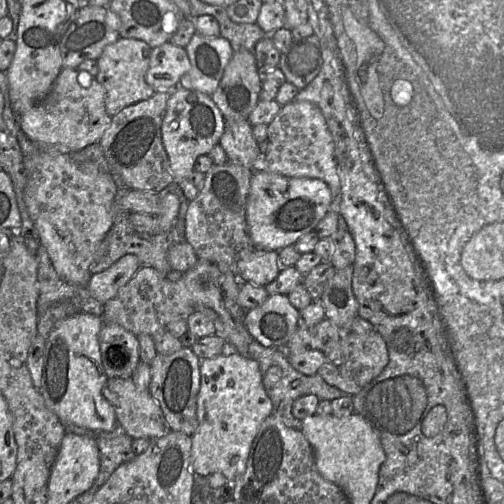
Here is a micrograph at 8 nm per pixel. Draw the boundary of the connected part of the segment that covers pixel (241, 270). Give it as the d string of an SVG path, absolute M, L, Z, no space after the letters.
M255 248L237 264L237 276L241 282L265 287L273 281L282 267L278 251Z

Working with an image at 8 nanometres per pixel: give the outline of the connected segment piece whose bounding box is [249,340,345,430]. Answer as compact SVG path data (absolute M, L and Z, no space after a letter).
M252 340L249 344L249 356L259 363L262 383L272 402L273 412L278 414L289 428L301 430L301 421L292 415L293 402L299 397L313 394L320 401L331 402L345 395L341 390L327 384L318 373L313 376L306 376L295 370L282 349L265 347Z

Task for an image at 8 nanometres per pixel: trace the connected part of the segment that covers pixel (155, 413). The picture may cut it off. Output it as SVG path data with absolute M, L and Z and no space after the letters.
M108 378L103 396L113 406L118 424L133 439L166 436L171 429L149 391L139 390L132 378Z

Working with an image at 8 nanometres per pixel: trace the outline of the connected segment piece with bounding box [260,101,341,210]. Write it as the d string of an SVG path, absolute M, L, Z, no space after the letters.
M291 101L282 105L267 126L267 140L268 147L261 157L260 168L286 177L322 180L330 188L337 210L341 185L334 159L334 142L319 107L308 101Z

